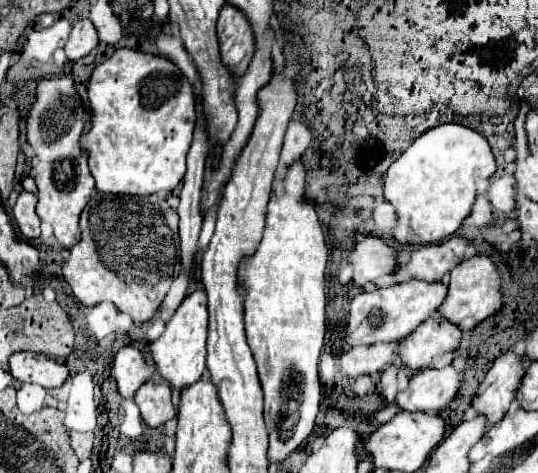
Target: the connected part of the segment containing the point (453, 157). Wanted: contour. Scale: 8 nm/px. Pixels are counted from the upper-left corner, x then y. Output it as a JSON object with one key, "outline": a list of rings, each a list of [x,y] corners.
{"outline":[[[445,123],[425,131],[383,177],[385,199],[395,205],[399,215],[393,239],[403,245],[429,245],[451,237],[471,215],[477,197],[475,175],[491,177],[495,171],[493,149],[479,131],[461,123]]]}

